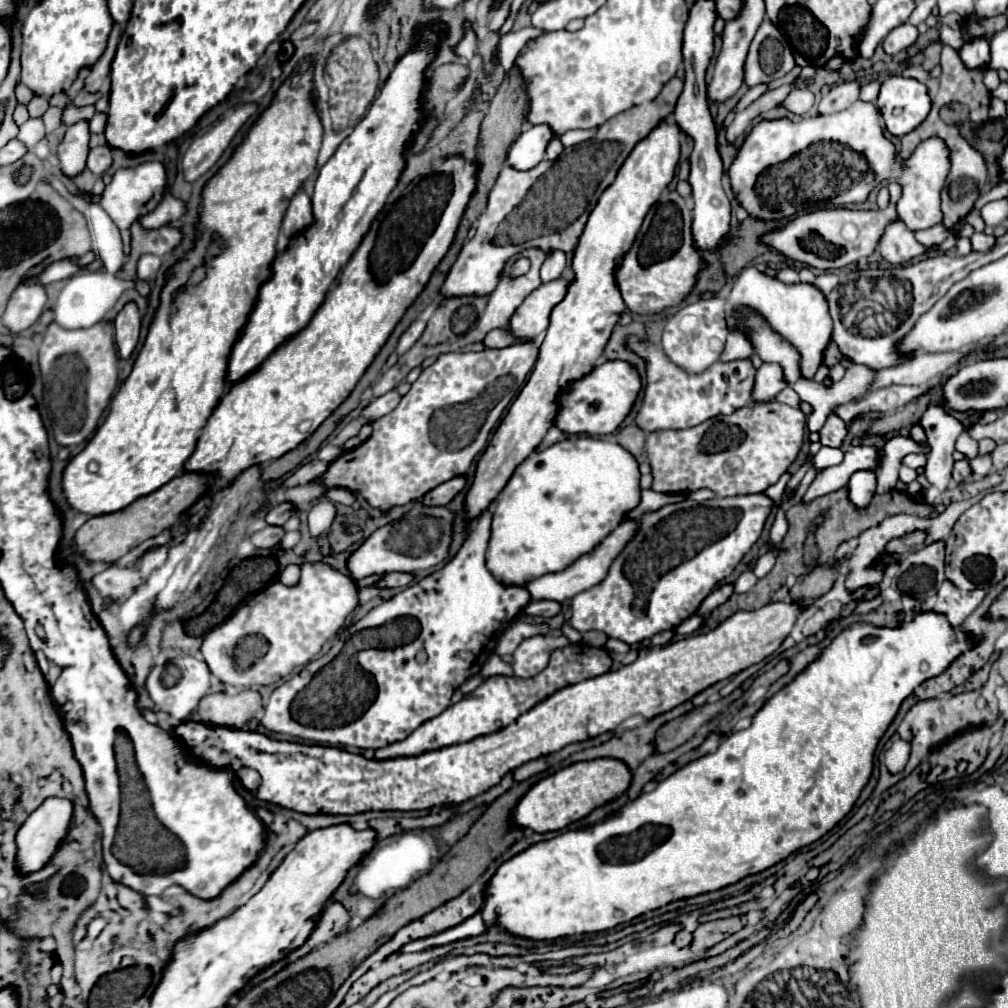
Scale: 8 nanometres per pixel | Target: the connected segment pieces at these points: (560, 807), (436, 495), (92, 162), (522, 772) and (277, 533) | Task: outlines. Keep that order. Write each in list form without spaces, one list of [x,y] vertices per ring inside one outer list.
[[[597,758],[589,762],[575,762],[531,786],[511,810],[511,822],[517,828],[529,828],[537,834],[563,830],[567,824],[587,816],[593,808],[623,794],[629,788],[629,782],[629,768],[619,760]]]
[[[455,476],[455,478],[447,480],[447,482],[439,484],[439,486],[433,488],[431,492],[427,492],[421,502],[423,502],[425,506],[447,506],[447,504],[463,490],[465,482],[467,482],[465,476]]]
[[[97,146],[89,152],[89,158],[87,158],[87,168],[101,176],[103,172],[107,172],[107,168],[111,166],[111,148],[109,146]]]
[[[545,758],[531,760],[531,762],[527,762],[527,764],[523,764],[523,766],[519,766],[519,768],[513,770],[513,780],[515,780],[515,782],[523,782],[523,780],[527,780],[527,778],[531,778],[531,776],[543,772],[545,768],[547,768]]]
[[[267,526],[259,532],[255,532],[251,536],[251,542],[257,546],[257,548],[273,548],[281,542],[281,538],[285,536],[285,530],[281,526]]]

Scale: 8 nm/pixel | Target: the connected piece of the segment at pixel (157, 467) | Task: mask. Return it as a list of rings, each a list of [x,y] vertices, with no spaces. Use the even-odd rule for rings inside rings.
[[[303,60],[291,78],[277,90],[273,104],[251,126],[245,140],[233,152],[231,160],[207,182],[203,192],[201,230],[209,228],[217,234],[221,252],[205,252],[205,240],[199,240],[195,250],[173,268],[173,276],[161,292],[161,306],[149,328],[147,340],[133,364],[129,378],[113,396],[109,414],[99,426],[87,446],[71,458],[63,470],[61,488],[67,504],[89,518],[99,514],[113,514],[127,508],[141,496],[147,496],[159,486],[179,476],[183,464],[193,454],[195,442],[219,398],[227,390],[225,374],[231,348],[247,322],[255,304],[259,286],[271,276],[271,262],[275,258],[275,240],[287,202],[301,190],[305,178],[313,172],[321,148],[323,126],[313,106],[313,70],[311,62]],[[193,278],[203,278],[199,284]]]

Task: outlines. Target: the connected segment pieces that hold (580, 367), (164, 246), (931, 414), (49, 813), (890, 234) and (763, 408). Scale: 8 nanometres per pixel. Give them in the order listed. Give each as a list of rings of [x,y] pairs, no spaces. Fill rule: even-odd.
[[[659,122],[659,126],[655,126],[647,138],[643,138],[643,142],[637,142],[635,150],[631,150],[627,156],[627,162],[623,162],[619,168],[615,182],[601,194],[599,202],[589,214],[573,256],[575,278],[567,290],[567,296],[551,314],[551,324],[539,350],[537,364],[477,464],[475,480],[465,500],[469,520],[477,518],[497,498],[515,468],[541,444],[543,436],[553,426],[557,414],[555,400],[561,388],[595,368],[597,358],[601,356],[615,324],[621,318],[621,312],[625,310],[613,272],[623,260],[625,252],[631,248],[647,210],[659,200],[661,192],[675,174],[679,162],[679,136],[681,130],[675,122]]]
[[[135,222],[131,226],[131,236],[133,236],[131,254],[127,256],[127,262],[123,264],[123,268],[117,272],[117,276],[123,278],[123,280],[135,280],[135,266],[137,266],[137,260],[139,260],[141,254],[151,252],[151,254],[163,256],[163,254],[175,250],[183,240],[183,232],[179,228],[163,226],[159,230],[145,232],[139,226],[139,222]]]
[[[931,404],[921,416],[921,426],[927,434],[927,444],[931,446],[925,466],[925,478],[931,484],[928,494],[935,494],[936,499],[951,484],[955,440],[967,430],[967,426],[961,424],[943,404]]]
[[[47,798],[29,818],[27,822],[19,828],[17,832],[17,862],[19,862],[19,870],[23,874],[35,874],[37,870],[41,870],[51,856],[55,854],[57,846],[65,840],[69,824],[71,824],[71,816],[73,816],[73,804],[67,798]]]
[[[895,220],[887,224],[883,236],[879,238],[877,250],[891,264],[907,264],[915,256],[921,256],[926,252],[928,247],[915,240],[913,232],[907,230],[907,226],[903,226],[903,220]]]
[[[749,402],[747,406],[735,410],[729,416],[711,418],[699,426],[687,430],[661,430],[647,434],[647,462],[653,474],[651,490],[663,494],[691,494],[701,488],[713,490],[717,496],[737,496],[737,494],[759,494],[771,484],[775,484],[781,474],[797,458],[805,432],[805,416],[801,410],[771,402]]]

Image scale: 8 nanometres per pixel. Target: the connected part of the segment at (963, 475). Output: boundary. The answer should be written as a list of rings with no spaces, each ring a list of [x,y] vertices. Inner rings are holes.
[[[959,460],[959,462],[955,462],[955,468],[953,468],[953,480],[955,480],[955,482],[963,482],[963,480],[969,480],[969,478],[971,478],[969,460]]]

